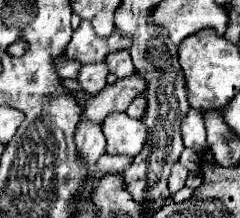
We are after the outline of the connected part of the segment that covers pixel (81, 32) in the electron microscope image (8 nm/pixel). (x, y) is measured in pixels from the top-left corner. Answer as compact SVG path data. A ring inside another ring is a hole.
M82 21L80 27L74 31L72 41L66 47L64 57L66 59L78 59L82 65L86 63L100 63L106 59L106 55L128 49L132 45L132 37L114 31L108 37L98 37L92 23Z

